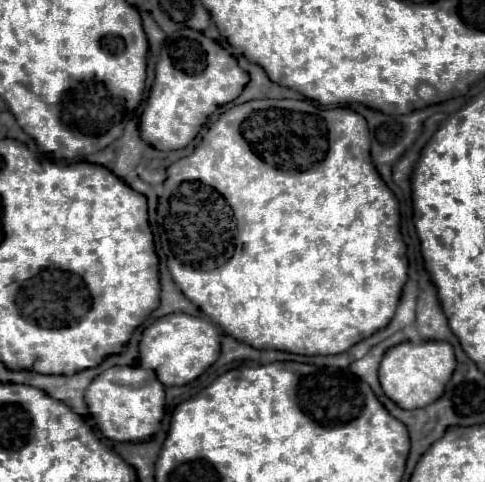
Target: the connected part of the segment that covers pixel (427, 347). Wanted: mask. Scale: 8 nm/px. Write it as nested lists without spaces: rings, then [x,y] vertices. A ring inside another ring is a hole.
[[[426,341],[426,343],[400,343],[386,351],[384,359],[380,361],[378,377],[384,393],[402,409],[418,409],[434,403],[442,391],[448,379],[452,377],[452,371],[456,367],[454,349],[450,343],[444,341]]]

